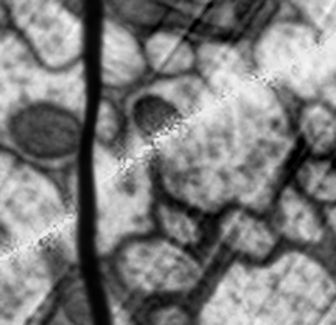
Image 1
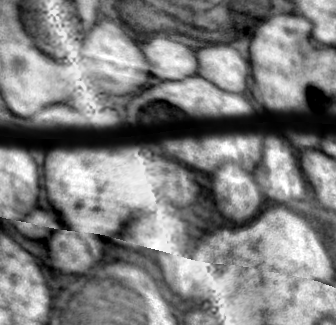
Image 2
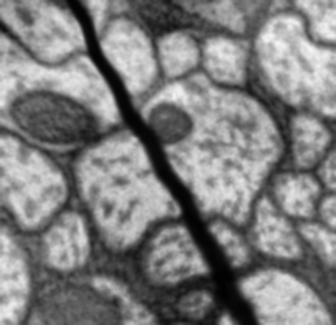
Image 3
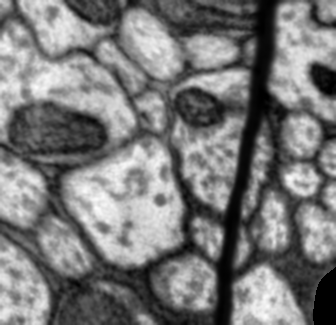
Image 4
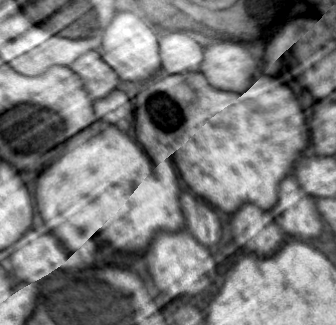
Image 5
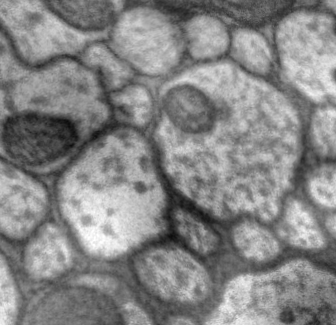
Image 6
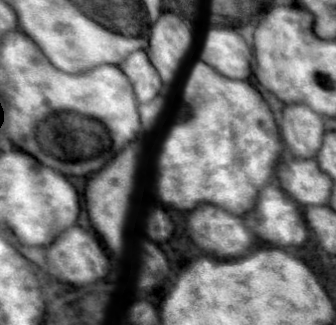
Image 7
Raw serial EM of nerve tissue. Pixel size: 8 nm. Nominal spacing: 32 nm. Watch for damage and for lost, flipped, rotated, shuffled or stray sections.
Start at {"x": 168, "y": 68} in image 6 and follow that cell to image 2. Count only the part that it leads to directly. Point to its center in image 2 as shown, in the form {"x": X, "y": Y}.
{"x": 109, "y": 57}

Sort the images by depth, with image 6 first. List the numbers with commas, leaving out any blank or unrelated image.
6, 4, 2, 7, 1, 5, 3

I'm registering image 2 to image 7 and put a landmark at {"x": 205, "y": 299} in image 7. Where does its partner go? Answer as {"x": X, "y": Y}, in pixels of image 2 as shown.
{"x": 253, "y": 279}

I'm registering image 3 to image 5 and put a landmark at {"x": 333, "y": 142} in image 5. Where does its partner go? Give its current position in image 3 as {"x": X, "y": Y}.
{"x": 312, "y": 155}

